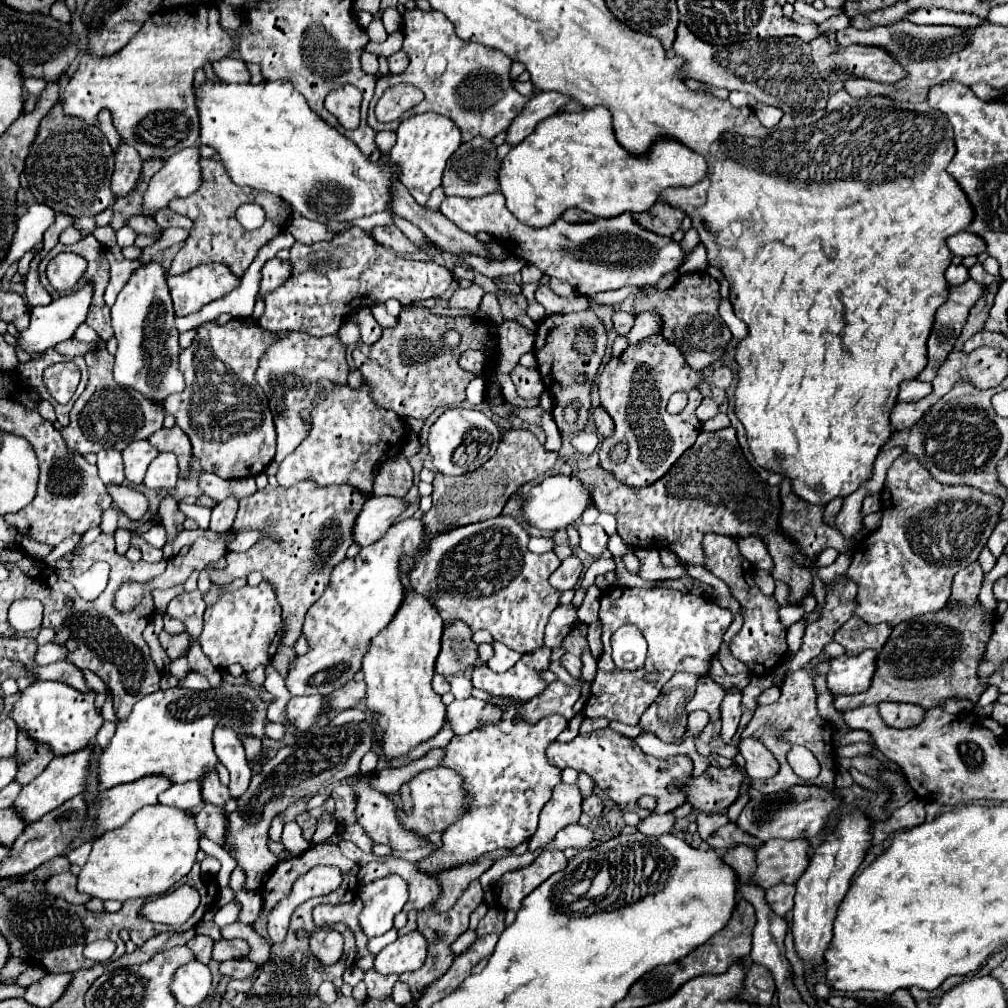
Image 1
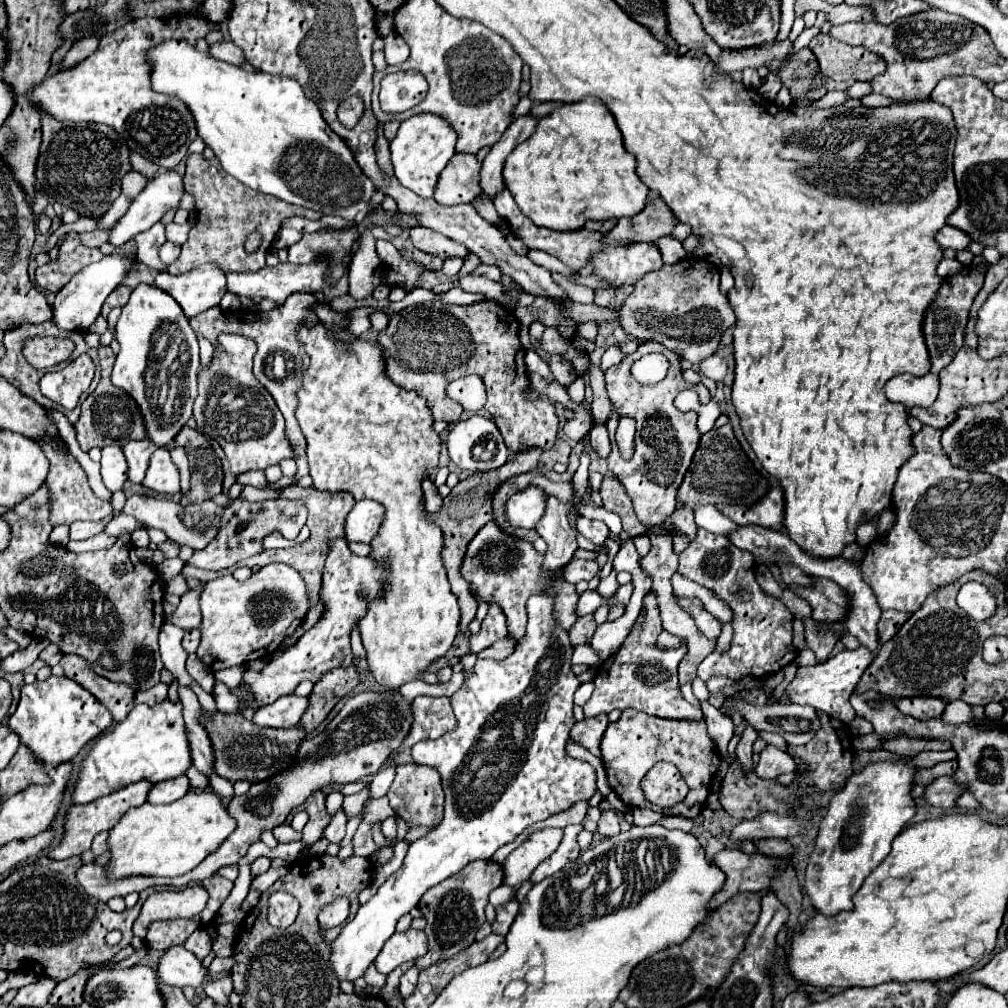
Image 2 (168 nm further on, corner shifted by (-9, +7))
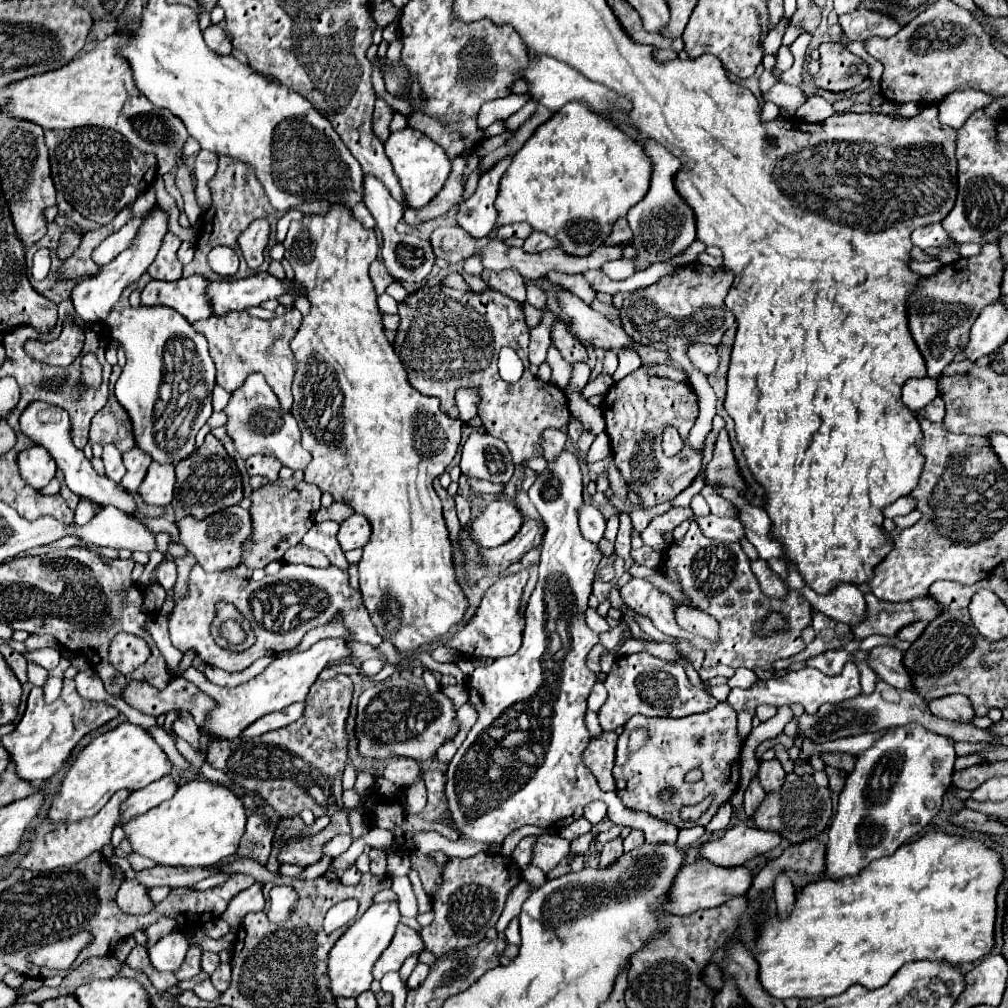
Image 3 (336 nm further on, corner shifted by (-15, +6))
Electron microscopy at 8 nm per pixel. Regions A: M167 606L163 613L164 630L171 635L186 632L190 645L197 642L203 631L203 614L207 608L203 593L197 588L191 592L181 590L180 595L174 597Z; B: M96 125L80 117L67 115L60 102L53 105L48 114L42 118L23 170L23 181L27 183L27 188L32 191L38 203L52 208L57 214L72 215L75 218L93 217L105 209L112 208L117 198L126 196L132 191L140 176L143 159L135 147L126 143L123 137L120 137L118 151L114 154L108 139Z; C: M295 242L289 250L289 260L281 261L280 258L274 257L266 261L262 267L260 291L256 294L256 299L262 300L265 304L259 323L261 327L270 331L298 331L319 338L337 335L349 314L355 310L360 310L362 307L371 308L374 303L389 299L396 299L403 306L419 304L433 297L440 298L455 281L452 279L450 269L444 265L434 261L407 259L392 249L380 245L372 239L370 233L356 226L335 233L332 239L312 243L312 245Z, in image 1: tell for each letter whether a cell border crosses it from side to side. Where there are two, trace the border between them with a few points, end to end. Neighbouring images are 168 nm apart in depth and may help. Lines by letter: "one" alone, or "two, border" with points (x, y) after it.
A: two, border (165, 613), (175, 617), (183, 625), (185, 631)
B: two, border (115, 154), (113, 156), (114, 167), (109, 187), (116, 198)
C: two, border (289, 260), (291, 269), (286, 279), (262, 300)

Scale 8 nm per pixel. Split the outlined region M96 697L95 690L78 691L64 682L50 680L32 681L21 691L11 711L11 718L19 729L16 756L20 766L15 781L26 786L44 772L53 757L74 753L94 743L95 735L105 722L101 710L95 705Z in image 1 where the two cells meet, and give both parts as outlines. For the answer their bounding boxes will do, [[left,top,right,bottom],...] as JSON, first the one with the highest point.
[[11,680,104,756],[15,730,55,786]]

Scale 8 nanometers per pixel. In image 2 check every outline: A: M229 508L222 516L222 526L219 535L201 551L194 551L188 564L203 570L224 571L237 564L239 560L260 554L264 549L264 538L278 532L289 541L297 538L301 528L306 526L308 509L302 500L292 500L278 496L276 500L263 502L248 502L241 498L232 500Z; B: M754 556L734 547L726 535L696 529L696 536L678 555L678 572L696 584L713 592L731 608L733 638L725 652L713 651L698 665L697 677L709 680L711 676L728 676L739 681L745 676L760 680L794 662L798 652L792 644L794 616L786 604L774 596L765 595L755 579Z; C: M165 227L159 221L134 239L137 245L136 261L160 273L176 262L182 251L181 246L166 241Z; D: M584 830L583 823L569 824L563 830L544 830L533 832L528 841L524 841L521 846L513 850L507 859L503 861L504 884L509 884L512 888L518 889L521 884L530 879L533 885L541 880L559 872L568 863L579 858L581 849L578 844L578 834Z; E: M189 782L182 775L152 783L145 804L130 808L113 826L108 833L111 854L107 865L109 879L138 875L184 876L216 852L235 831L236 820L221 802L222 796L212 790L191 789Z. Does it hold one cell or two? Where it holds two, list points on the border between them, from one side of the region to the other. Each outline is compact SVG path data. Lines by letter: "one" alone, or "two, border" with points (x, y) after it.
A: one
B: one
C: two, border (165, 240), (159, 249), (159, 257), (167, 265)
D: two, border (560, 830), (563, 833), (557, 847), (530, 874), (530, 878)
E: two, border (190, 788), (181, 797), (169, 803), (156, 804), (146, 801)

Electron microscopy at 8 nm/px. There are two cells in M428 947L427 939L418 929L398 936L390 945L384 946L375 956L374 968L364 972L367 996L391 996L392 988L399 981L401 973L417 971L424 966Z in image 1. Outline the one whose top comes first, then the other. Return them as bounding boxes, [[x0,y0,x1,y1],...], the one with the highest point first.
[[373,929,428,976],[363,969,399,998]]

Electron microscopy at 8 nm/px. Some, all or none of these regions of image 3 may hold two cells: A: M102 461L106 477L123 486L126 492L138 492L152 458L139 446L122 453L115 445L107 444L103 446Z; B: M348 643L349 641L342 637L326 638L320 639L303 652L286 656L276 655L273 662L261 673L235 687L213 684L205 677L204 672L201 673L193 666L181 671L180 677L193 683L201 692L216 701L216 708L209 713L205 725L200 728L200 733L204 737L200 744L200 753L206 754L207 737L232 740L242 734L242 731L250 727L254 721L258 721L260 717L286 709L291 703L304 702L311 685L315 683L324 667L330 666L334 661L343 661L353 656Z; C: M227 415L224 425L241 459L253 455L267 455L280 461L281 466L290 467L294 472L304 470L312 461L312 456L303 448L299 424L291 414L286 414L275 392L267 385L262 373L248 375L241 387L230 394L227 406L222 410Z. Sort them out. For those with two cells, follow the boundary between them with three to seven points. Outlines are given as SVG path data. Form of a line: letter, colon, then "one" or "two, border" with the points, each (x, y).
A: two, border (122, 453), (122, 462), (126, 472), (120, 483)
B: one
C: one

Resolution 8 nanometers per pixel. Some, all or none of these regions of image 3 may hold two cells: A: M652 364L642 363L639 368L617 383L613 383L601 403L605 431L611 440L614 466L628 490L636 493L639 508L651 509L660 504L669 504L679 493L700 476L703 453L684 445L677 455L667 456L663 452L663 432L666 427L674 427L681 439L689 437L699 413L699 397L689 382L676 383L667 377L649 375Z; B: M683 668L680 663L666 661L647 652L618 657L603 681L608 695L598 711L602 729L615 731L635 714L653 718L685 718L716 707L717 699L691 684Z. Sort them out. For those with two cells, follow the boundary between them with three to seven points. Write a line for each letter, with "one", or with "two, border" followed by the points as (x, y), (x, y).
A: one
B: one

